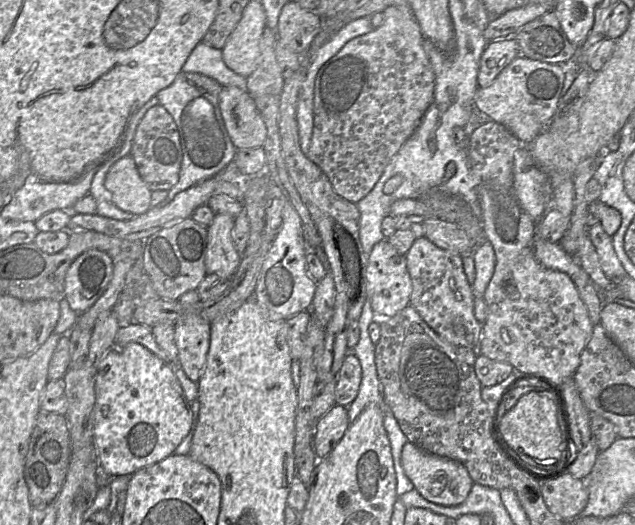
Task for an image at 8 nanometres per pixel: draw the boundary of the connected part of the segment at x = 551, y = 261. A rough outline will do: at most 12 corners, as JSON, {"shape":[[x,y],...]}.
{"shape":[[533,241],[536,260],[570,277],[582,267],[560,243]]}

